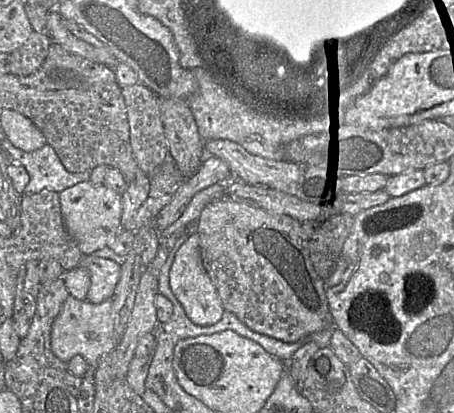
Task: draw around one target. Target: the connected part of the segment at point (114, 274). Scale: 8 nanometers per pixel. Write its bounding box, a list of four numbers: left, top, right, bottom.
[78,254,121,304]

